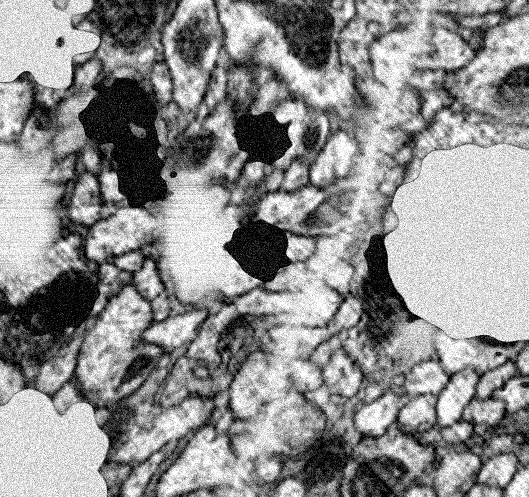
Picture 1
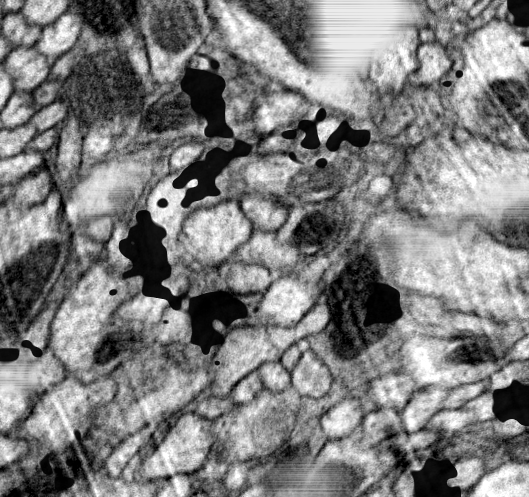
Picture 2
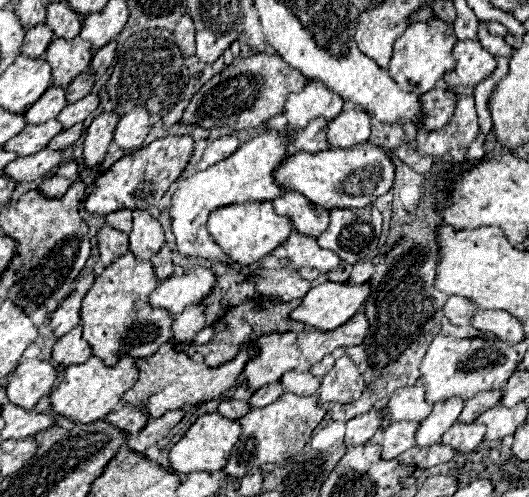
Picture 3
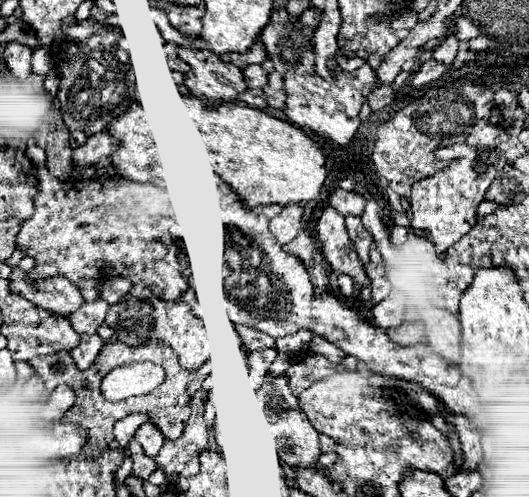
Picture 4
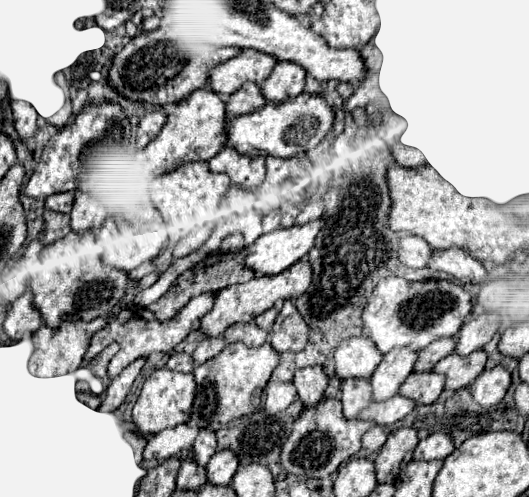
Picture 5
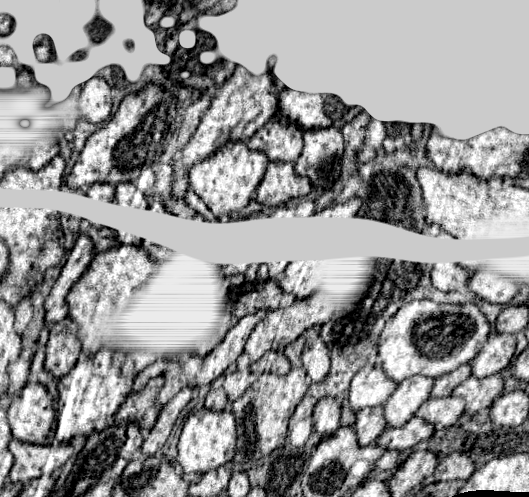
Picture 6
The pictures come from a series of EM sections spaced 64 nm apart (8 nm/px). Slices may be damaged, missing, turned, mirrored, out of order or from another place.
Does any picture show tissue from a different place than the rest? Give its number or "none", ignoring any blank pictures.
4

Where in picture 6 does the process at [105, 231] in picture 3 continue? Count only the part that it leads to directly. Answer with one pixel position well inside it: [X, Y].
[104, 239]

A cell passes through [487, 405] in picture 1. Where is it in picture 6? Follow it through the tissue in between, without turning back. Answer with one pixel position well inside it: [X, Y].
[445, 412]

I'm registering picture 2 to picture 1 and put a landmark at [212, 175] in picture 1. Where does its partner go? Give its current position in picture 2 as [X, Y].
[183, 135]

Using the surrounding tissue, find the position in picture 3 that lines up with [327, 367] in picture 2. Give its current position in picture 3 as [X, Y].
[359, 375]

